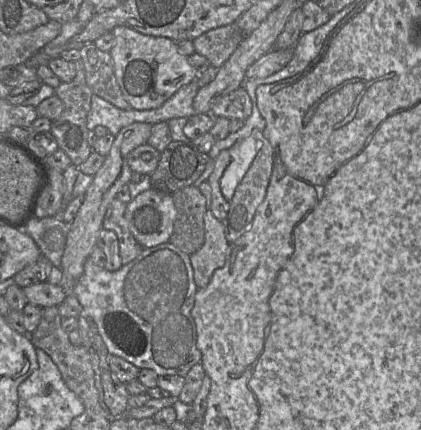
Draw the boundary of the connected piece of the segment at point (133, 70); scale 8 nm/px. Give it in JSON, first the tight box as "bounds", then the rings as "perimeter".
{"bounds":[109,26,198,110],"perimeter":[[[125,26],[112,30],[114,44],[109,51],[113,70],[124,98],[135,110],[156,109],[180,88],[195,80],[198,70],[181,54],[173,40],[142,34]]]}

